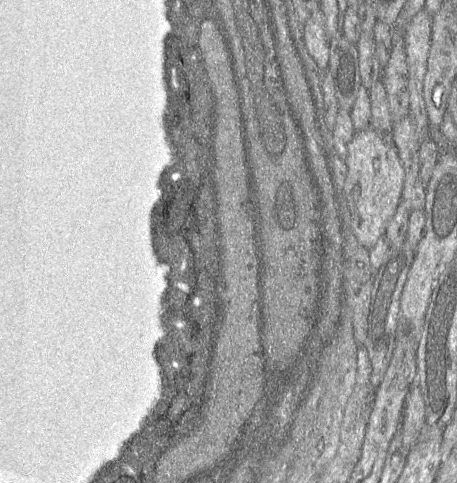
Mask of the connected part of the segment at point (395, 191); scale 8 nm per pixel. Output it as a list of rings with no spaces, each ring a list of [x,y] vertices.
[[[372,128],[356,131],[345,150],[348,169],[345,182],[346,206],[340,206],[343,223],[349,223],[357,240],[371,249],[385,235],[387,225],[400,202],[404,169],[392,141],[384,140]]]

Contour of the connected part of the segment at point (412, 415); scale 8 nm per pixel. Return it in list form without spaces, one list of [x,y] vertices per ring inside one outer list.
[[[416,378],[406,395],[401,419],[402,442],[407,454],[418,440],[424,425],[425,405]]]

